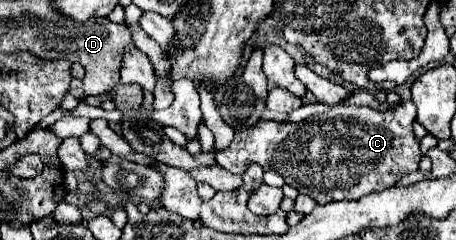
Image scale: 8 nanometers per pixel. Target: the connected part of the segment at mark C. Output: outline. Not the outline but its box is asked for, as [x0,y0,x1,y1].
[217,105,421,205]

